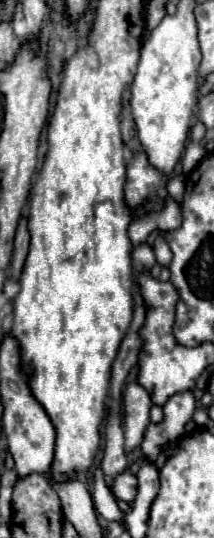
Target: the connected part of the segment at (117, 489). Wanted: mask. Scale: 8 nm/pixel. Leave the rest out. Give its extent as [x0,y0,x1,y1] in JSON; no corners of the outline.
[110,470,136,502]

